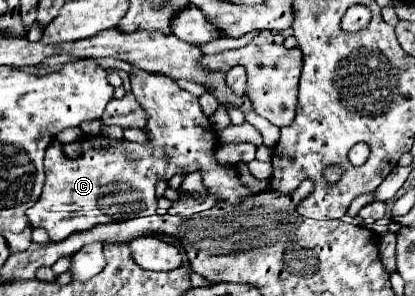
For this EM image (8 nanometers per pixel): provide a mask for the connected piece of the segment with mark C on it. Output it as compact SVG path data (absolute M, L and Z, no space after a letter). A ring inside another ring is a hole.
M134 65L130 83L136 101L148 113L146 131L152 139L148 145L118 145L118 141L98 135L82 139L82 155L78 159L68 159L60 143L52 143L46 149L44 191L36 205L26 211L26 217L32 227L44 227L52 241L62 241L62 237L86 231L98 223L116 223L154 215L154 185L158 179L168 181L174 173L202 169L208 191L232 205L250 195L250 189L240 183L234 167L222 167L214 161L216 133L200 109L198 97L180 89L172 77L142 71Z

